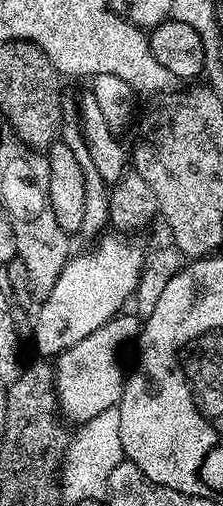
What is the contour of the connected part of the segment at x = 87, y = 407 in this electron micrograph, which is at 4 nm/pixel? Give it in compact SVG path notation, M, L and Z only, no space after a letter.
M119 313L111 321L99 325L95 333L83 337L83 341L71 345L56 356L53 385L57 388L57 406L70 424L80 425L90 421L91 417L120 403L127 378L126 368L121 368L121 350L139 335L138 316L125 314Z

